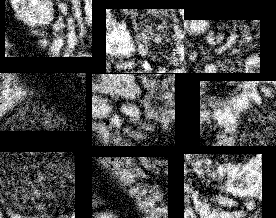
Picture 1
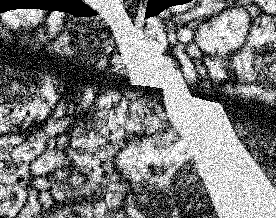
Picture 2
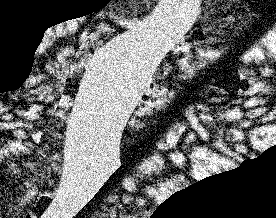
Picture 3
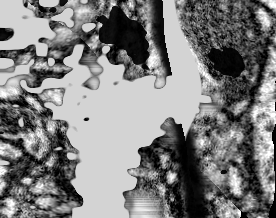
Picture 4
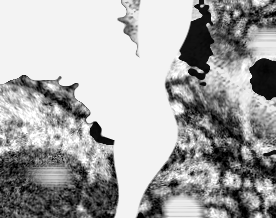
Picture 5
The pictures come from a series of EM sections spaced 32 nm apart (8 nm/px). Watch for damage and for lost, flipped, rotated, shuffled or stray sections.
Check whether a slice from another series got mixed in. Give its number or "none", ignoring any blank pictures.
none

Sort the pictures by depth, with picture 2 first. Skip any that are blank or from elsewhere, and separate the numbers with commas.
2, 1, 5, 4, 3

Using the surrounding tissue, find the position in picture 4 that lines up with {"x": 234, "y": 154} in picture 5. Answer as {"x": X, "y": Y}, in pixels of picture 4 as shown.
{"x": 171, "y": 160}

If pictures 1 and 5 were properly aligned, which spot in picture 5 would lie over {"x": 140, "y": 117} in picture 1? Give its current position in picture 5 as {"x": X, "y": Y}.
{"x": 198, "y": 99}

